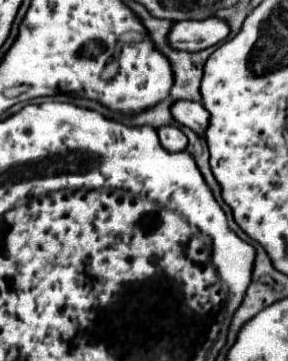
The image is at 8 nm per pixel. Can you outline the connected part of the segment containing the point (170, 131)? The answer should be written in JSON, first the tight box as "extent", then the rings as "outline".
{"extent":[157,125,187,153],"outline":[[[163,125],[163,127],[157,129],[157,131],[159,131],[161,145],[163,145],[167,151],[171,151],[171,153],[175,153],[175,151],[185,151],[185,147],[187,147],[187,137],[185,137],[185,133],[183,133],[177,125]]]}

